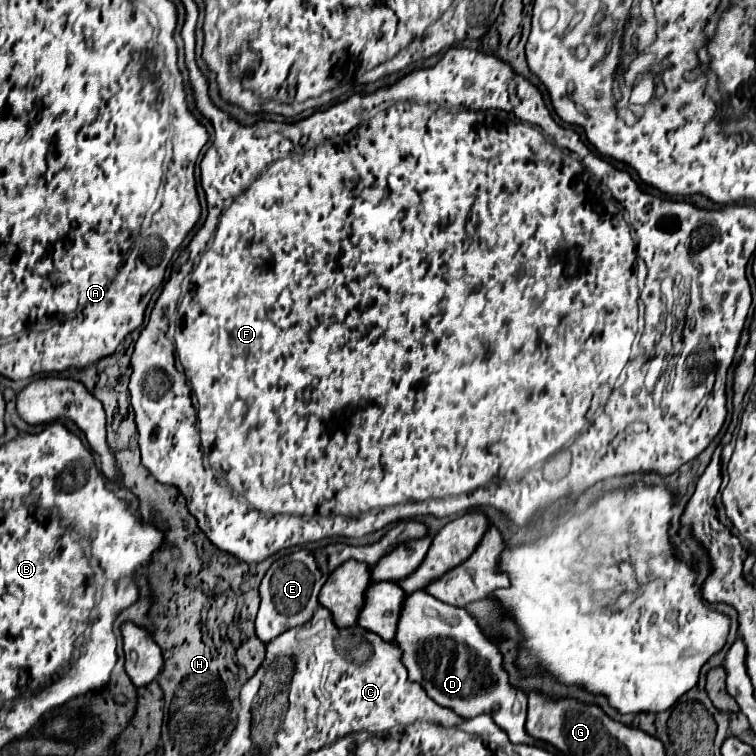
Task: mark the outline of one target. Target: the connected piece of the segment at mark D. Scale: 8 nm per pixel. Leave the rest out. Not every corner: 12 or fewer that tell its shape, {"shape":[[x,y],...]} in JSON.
{"shape":[[408,594],[394,644],[408,678],[512,744],[526,694],[464,608]]}

